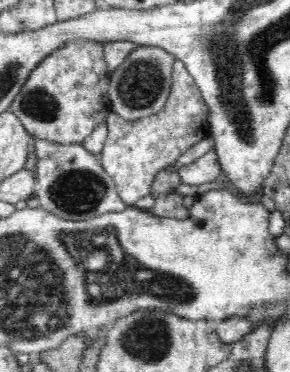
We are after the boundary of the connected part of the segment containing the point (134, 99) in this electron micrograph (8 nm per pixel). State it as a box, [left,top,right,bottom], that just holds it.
[107,45,176,121]

